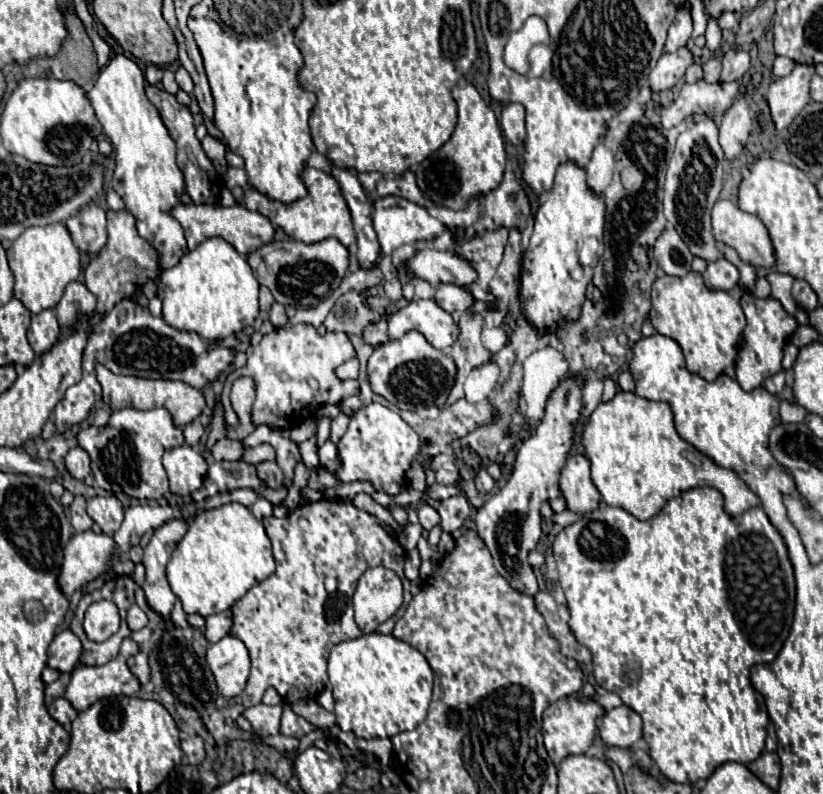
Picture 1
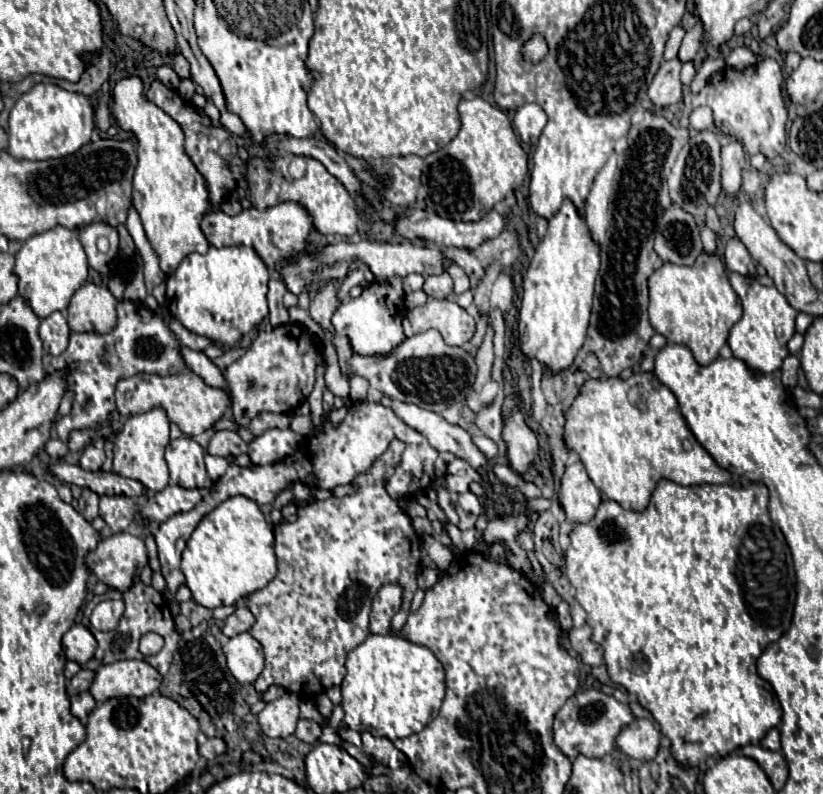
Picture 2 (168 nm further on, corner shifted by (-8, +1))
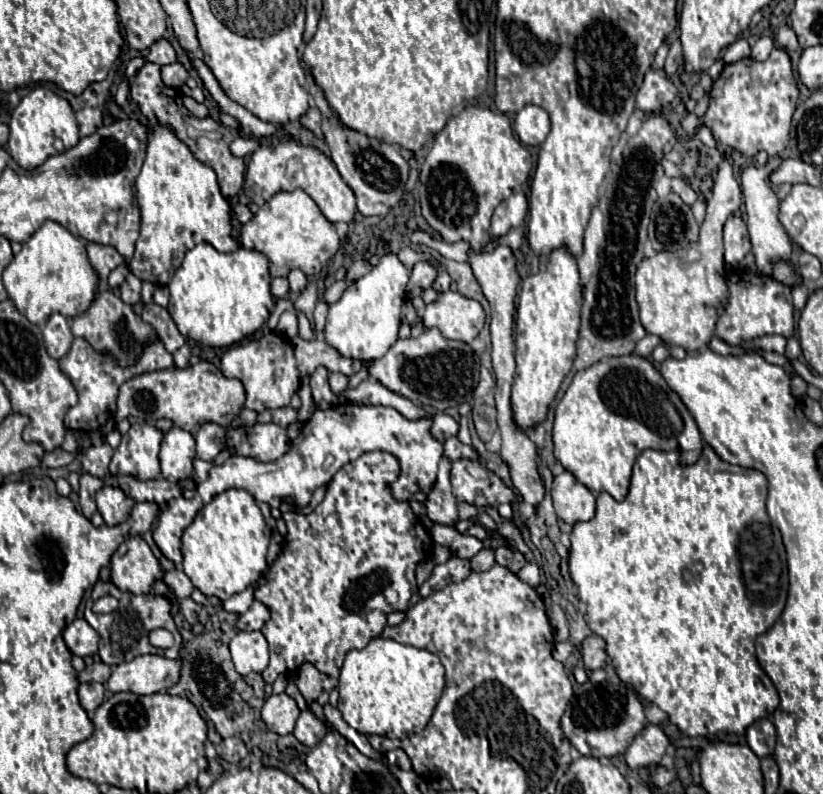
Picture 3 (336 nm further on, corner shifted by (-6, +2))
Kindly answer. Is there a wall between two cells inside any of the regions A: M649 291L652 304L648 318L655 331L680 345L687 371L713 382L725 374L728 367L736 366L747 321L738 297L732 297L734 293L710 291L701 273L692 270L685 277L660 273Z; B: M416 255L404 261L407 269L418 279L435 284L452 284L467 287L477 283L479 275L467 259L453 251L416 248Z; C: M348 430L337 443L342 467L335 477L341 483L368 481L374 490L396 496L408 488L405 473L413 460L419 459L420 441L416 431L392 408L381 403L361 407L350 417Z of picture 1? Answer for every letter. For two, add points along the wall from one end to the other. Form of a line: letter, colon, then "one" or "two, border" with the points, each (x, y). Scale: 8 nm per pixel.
A: one
B: one
C: one

